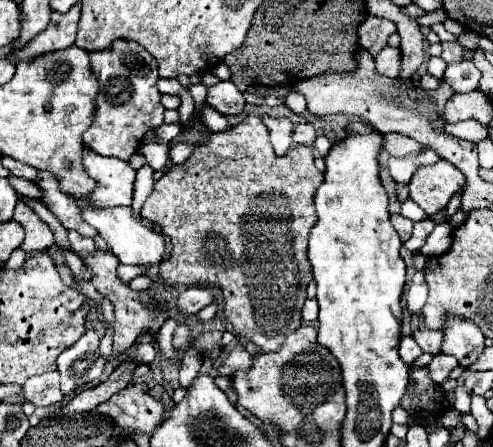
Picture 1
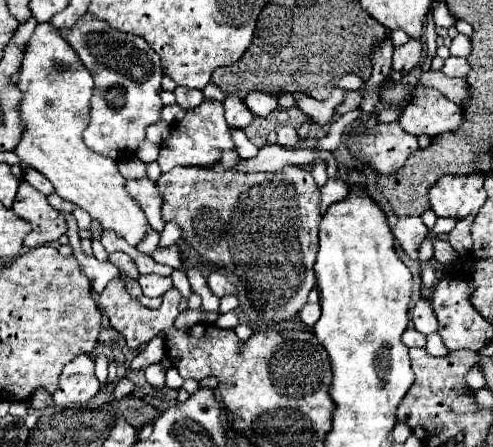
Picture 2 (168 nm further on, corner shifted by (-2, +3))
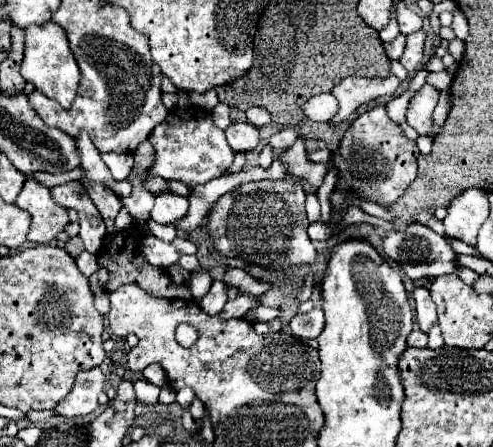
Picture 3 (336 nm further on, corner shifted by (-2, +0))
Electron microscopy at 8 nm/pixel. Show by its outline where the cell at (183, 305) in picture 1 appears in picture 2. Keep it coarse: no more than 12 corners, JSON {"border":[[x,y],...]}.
{"border":[[221,272],[209,274],[209,288],[219,298],[237,294],[237,286]]}

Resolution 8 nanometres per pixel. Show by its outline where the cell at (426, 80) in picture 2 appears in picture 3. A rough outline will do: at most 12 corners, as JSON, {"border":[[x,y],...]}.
{"border":[[445,71],[429,73],[427,83],[441,91],[449,89],[451,77]]}

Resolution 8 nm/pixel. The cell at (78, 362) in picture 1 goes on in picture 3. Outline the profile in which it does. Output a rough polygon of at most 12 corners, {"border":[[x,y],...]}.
{"border":[[99,367],[79,371],[55,407],[65,417],[89,415],[105,387]]}

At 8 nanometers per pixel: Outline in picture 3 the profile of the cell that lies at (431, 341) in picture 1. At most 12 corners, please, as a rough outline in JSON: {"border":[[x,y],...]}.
{"border":[[415,287],[415,315],[419,329],[429,333],[437,325],[429,289]]}

